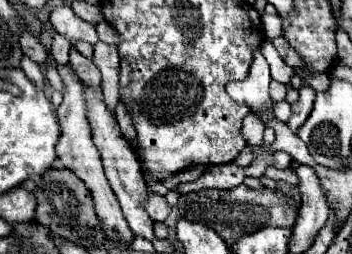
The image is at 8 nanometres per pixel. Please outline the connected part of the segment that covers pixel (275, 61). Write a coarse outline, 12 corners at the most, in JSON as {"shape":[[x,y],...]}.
{"shape":[[269,41],[261,51],[271,67],[271,77],[289,85],[295,69],[283,63]]}

